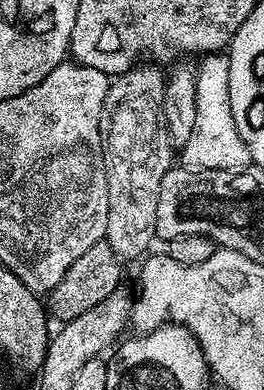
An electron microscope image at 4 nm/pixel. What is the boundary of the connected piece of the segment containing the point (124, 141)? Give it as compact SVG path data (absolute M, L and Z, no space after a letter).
M143 63L133 67L110 82L107 97L104 98L103 111L100 114L100 143L107 177L105 242L111 245L117 258L125 263L137 258L140 260L150 250L148 247L156 238L159 186L175 163L173 159L175 148L170 141L163 112L165 81L164 72L154 64Z

